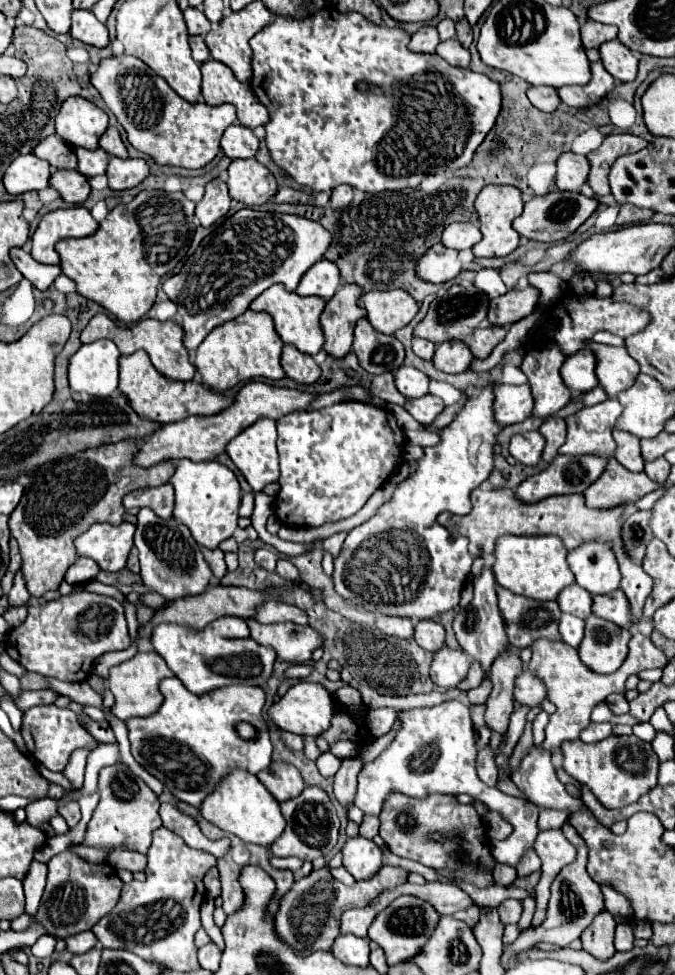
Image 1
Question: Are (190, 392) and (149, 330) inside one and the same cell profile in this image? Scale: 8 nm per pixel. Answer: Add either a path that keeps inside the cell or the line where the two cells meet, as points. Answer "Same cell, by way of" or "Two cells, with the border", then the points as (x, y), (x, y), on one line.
Two cells, with the border (121, 356), (132, 355), (136, 351), (144, 350), (148, 353), (152, 365), (164, 377), (172, 381), (181, 382), (196, 379)

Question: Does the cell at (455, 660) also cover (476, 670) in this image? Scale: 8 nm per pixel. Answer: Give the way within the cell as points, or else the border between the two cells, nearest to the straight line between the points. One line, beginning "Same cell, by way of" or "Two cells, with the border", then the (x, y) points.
Two cells, with the border (457, 688), (458, 683), (460, 681), (463, 681), (463, 678), (467, 677), (468, 671), (470, 670), (470, 665), (472, 665), (473, 661)

